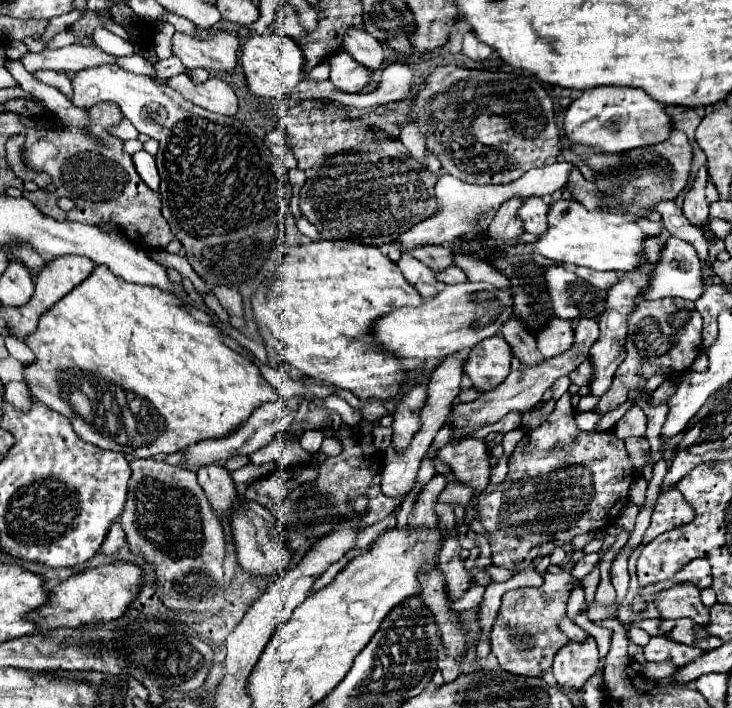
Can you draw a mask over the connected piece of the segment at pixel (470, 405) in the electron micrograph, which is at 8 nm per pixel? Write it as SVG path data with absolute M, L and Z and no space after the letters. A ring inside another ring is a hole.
M578 318L578 320L574 320L574 344L564 354L560 354L556 358L548 358L548 360L540 362L540 366L528 366L524 370L512 370L506 376L506 380L502 382L502 386L496 386L494 390L484 392L480 398L476 398L472 402L466 402L466 404L456 402L456 406L450 414L450 422L456 428L456 438L470 434L472 430L482 428L484 424L494 424L500 418L504 418L508 412L532 410L542 400L542 394L552 386L552 382L556 378L568 376L572 370L576 370L576 366L580 362L584 362L588 358L590 346L596 342L596 338L598 338L598 320Z

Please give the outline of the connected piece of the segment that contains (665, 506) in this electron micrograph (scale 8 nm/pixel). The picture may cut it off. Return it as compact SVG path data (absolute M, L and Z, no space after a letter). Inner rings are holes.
M670 488L668 492L662 492L658 496L658 502L652 512L652 522L644 534L642 546L652 542L658 534L664 534L676 526L688 524L694 518L694 510L690 504L684 500L678 488Z

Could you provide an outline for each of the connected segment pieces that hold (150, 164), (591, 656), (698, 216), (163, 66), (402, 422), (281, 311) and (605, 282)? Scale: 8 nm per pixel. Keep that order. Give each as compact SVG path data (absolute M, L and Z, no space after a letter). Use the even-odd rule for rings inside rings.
M140 150L132 156L132 160L134 160L134 166L136 166L136 172L146 182L146 186L152 188L152 190L158 190L160 176L158 176L158 170L156 170L154 156L150 156L146 150Z
M588 638L586 642L568 642L554 656L554 678L562 688L580 690L586 680L598 668L598 648L596 640Z
M700 168L696 174L696 180L692 184L692 188L686 192L682 210L686 214L686 218L694 224L694 226L702 226L708 220L708 202L704 196L704 186L708 182L708 172L706 168Z
M170 56L168 60L156 62L154 68L156 68L156 76L162 78L162 80L166 80L166 78L170 78L170 76L176 76L176 74L180 74L180 72L188 72L176 56Z
M418 382L396 404L394 422L392 422L392 430L394 430L392 446L396 446L396 450L404 450L410 444L412 434L420 428L418 414L420 414L420 408L424 406L424 400L426 400L426 384Z
M318 240L290 246L284 256L276 253L272 251L263 265L263 268L270 268L272 263L276 274L252 294L252 312L262 340L272 346L286 364L298 368L304 376L350 390L360 400L386 400L396 396L406 372L392 354L384 354L366 338L366 334L372 322L382 314L400 306L422 304L420 294L404 280L398 266L376 246L350 240Z
M574 268L574 272L584 278L586 282L602 288L602 290L608 290L616 280L618 280L618 274L616 272L598 272L598 270L592 270L592 268Z

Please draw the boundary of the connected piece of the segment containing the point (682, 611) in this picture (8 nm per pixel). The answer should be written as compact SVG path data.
M690 582L658 592L654 596L654 604L664 620L676 620L686 616L700 626L708 622L708 608L700 602L700 590Z

